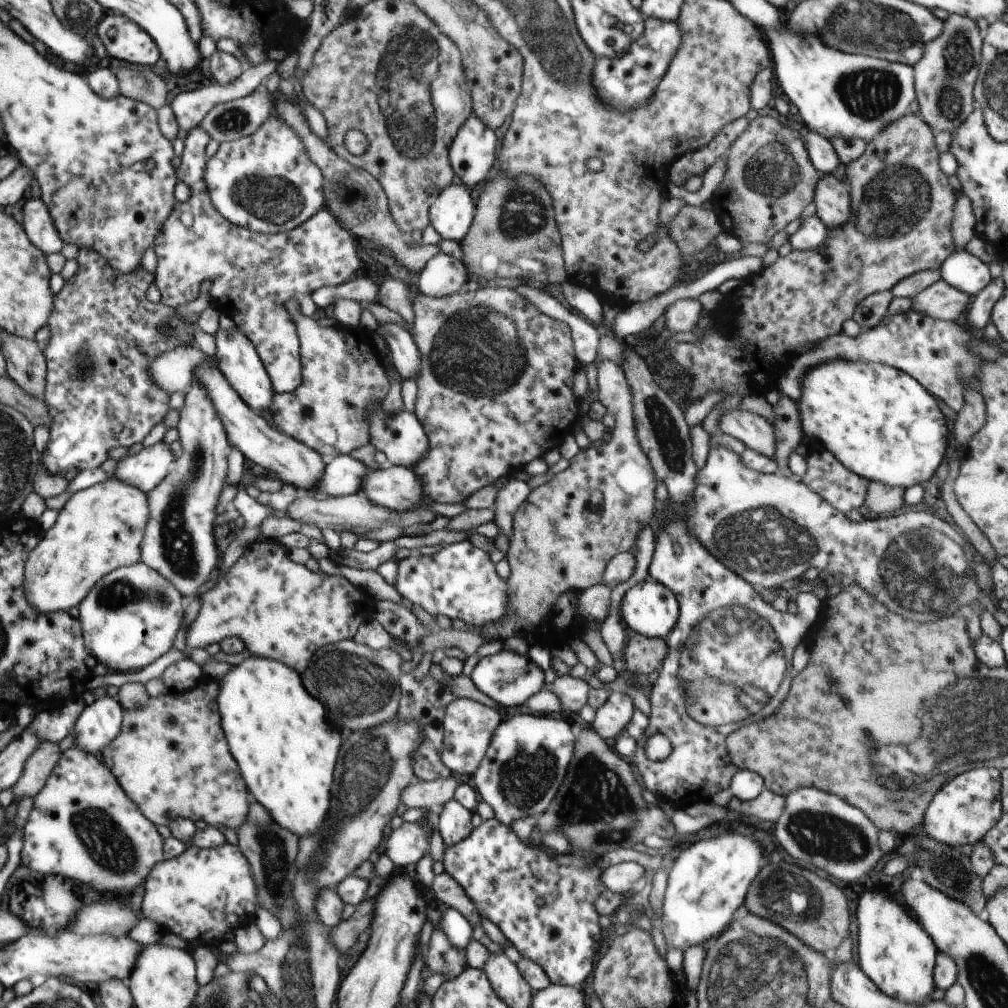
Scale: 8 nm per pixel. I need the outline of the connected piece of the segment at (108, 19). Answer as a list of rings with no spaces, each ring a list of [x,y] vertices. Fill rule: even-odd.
[[[120,13],[105,15],[96,28],[100,47],[114,59],[154,66],[160,58],[159,46],[141,25]]]

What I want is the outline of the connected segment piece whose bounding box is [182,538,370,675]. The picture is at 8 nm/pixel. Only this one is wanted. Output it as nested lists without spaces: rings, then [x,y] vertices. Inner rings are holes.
[[[263,538],[248,546],[243,556],[223,578],[219,578],[214,588],[199,598],[202,608],[182,642],[182,651],[186,655],[197,648],[206,649],[208,645],[237,637],[241,639],[245,649],[252,656],[282,662],[300,675],[304,673],[308,662],[321,647],[355,638],[358,628],[368,614],[364,612],[364,606],[360,608],[360,598],[362,598],[362,604],[370,604],[366,602],[366,594],[360,592],[355,585],[350,584],[343,577],[311,572],[305,565],[292,562],[279,540]]]

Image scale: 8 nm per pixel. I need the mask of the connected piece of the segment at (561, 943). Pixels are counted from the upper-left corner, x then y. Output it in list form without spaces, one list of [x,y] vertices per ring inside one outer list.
[[[493,818],[486,821],[484,820],[483,824],[480,824],[480,826],[474,829],[473,832],[461,842],[446,846],[446,848],[444,848],[444,860],[442,860],[442,863],[444,864],[445,872],[450,874],[450,876],[462,886],[462,889],[466,892],[466,895],[472,900],[475,908],[480,913],[480,916],[483,915],[485,918],[492,920],[492,922],[500,928],[502,933],[504,933],[506,939],[520,952],[522,958],[536,962],[536,964],[544,970],[551,984],[574,987],[583,986],[584,980],[586,980],[586,978],[590,976],[590,972],[594,970],[594,959],[598,944],[605,935],[603,929],[600,928],[600,924],[598,924],[600,915],[596,912],[596,898],[598,898],[605,889],[604,884],[600,882],[600,876],[602,876],[602,872],[604,872],[604,868],[600,868],[600,854],[596,854],[596,852],[592,853],[592,850],[576,850],[576,848],[569,846],[566,852],[556,854],[554,858],[549,858],[540,844],[533,844],[532,841],[526,844],[516,836],[514,830]]]

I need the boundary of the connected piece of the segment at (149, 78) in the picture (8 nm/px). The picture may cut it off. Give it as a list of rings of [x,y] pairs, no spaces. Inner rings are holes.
[[[118,68],[114,72],[119,81],[119,93],[124,97],[145,103],[156,110],[167,104],[167,84],[150,68]]]

